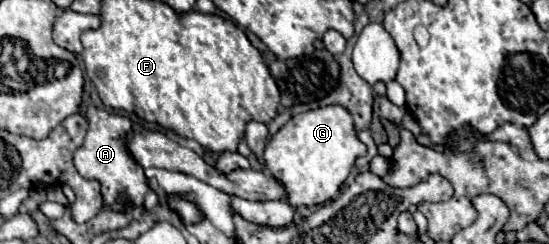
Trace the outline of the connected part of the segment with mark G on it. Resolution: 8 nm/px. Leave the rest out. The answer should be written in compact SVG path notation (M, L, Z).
M326 105L294 115L264 149L268 171L286 187L286 201L306 207L332 199L360 155L366 155L366 145L358 139L352 115L342 105Z

